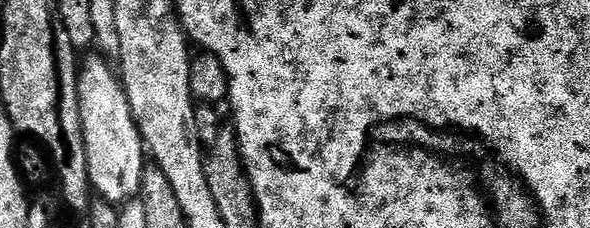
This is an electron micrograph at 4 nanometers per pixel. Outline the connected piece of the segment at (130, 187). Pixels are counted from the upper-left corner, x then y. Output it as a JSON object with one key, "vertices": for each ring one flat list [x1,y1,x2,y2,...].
{"vertices":[[95,56,85,65,83,62,78,73,88,183,99,196,113,203,123,203,133,200,140,192,146,164,146,146,117,70,113,66,111,69,108,66,111,64,103,56]]}

